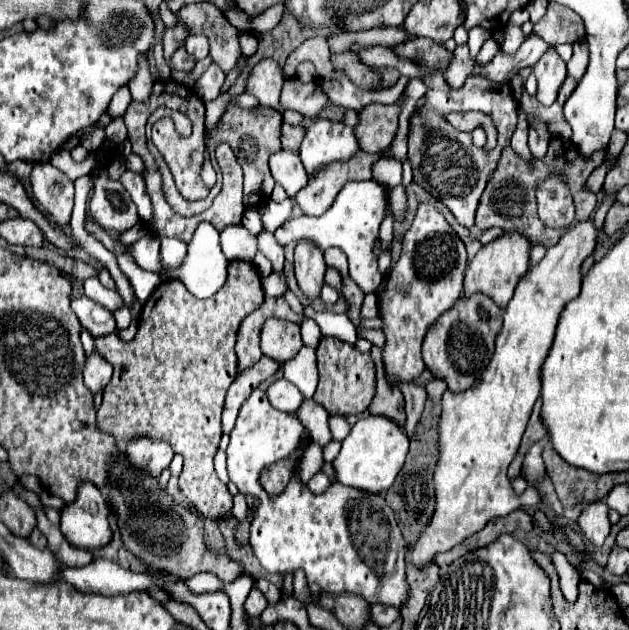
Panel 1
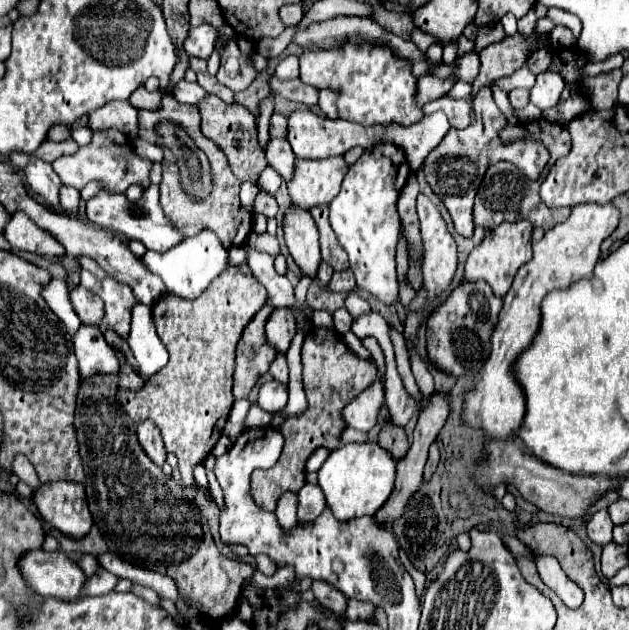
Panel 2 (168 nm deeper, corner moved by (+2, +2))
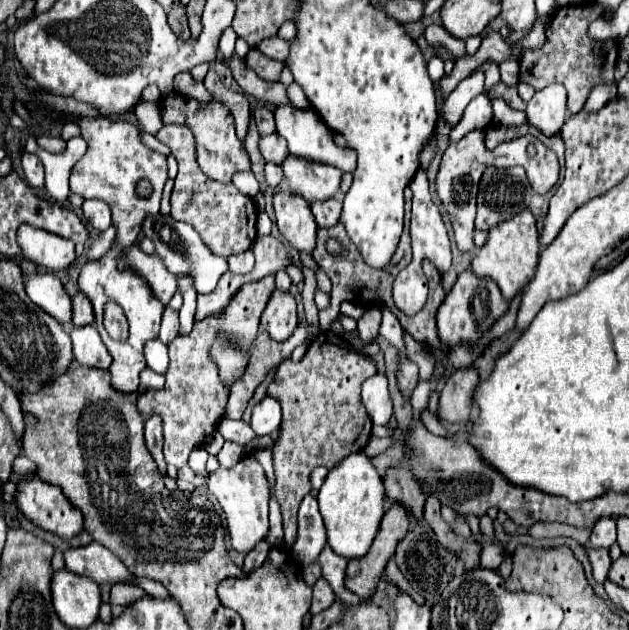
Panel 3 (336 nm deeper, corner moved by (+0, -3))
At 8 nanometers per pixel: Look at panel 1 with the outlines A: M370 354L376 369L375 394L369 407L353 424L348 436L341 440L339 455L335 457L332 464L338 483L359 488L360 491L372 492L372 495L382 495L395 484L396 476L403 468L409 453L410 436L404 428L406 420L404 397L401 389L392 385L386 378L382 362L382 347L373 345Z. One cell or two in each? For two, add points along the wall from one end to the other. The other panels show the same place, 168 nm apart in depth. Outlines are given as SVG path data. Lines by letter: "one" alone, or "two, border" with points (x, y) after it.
A: two, border (362, 416), (382, 414), (403, 426)

